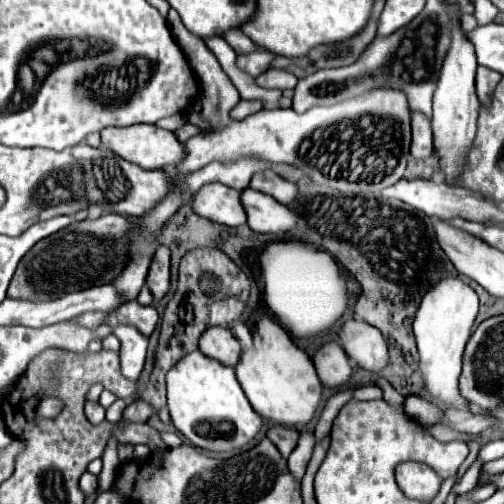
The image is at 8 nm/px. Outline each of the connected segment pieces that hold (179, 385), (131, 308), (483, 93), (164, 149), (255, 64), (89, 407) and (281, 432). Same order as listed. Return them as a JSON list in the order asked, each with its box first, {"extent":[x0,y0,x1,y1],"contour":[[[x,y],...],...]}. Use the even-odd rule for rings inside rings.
[{"extent":[165,350,263,452],"contour":[[[195,350],[183,356],[167,372],[165,380],[171,422],[193,446],[211,452],[237,450],[251,442],[261,430],[263,420],[245,398],[231,366],[223,366],[221,362]]]},{"extent":[109,300,159,336],"contour":[[[131,300],[119,306],[117,312],[109,316],[109,326],[133,324],[143,336],[151,336],[151,332],[157,326],[157,320],[159,320],[159,314],[153,306],[141,306],[137,300]]]},{"extent":[477,66,501,106],"contour":[[[485,66],[477,68],[477,96],[479,96],[481,104],[485,104],[485,106],[491,104],[491,96],[493,96],[495,86],[499,84],[499,80],[501,80],[501,74],[497,74],[495,70],[489,70]]]},{"extent":[101,124,185,170],"contour":[[[135,124],[129,128],[103,128],[101,144],[107,150],[115,152],[117,156],[131,160],[133,164],[139,164],[145,170],[161,170],[163,166],[177,164],[185,158],[185,148],[181,148],[183,144],[175,138],[175,134],[159,126],[151,126],[151,124]]]},{"extent":[237,48,275,78],"contour":[[[257,48],[257,52],[251,52],[249,56],[237,56],[237,66],[241,70],[245,70],[247,74],[251,74],[253,78],[257,78],[259,74],[263,74],[267,68],[271,68],[275,60],[275,54],[263,48]]]},{"extent":[85,400,105,424],"contour":[[[85,400],[85,416],[91,424],[101,424],[105,420],[105,408],[99,402]]]},{"extent":[267,426,299,458],"contour":[[[271,426],[267,430],[267,438],[279,448],[279,452],[283,454],[283,458],[287,458],[291,454],[291,450],[297,446],[297,438],[299,432],[295,428],[285,428],[285,426]]]}]

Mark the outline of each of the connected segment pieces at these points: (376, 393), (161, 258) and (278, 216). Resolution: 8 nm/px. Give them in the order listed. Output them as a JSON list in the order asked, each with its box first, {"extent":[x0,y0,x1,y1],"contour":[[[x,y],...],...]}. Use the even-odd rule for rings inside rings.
[{"extent":[355,386,383,400],"contour":[[[363,386],[363,388],[359,388],[357,392],[355,392],[355,400],[363,400],[363,398],[369,398],[369,400],[377,400],[377,398],[381,398],[383,396],[383,390],[381,388],[377,388],[377,386]]]},{"extent":[147,246,169,300],"contour":[[[167,246],[157,248],[147,274],[147,286],[155,300],[161,300],[167,294],[169,290],[169,248]]]},{"extent":[241,188,297,232],"contour":[[[253,188],[241,190],[241,204],[247,214],[247,226],[253,232],[287,232],[297,222],[297,214],[289,212],[287,206]]]}]

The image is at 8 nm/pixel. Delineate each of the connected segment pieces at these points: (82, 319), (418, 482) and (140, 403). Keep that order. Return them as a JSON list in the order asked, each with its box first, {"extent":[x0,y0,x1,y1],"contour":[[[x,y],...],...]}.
[{"extent":[77,312,107,330],"contour":[[[85,312],[85,314],[77,316],[77,324],[97,330],[105,322],[105,318],[107,318],[107,312]]]},{"extent":[395,462,441,500],"contour":[[[403,462],[395,468],[395,480],[399,488],[417,500],[433,500],[441,488],[441,478],[425,464]]]},{"extent":[123,400,155,422],"contour":[[[133,400],[133,402],[125,408],[123,418],[125,418],[127,422],[147,422],[147,418],[149,418],[153,412],[155,412],[155,408],[153,408],[149,402],[145,402],[145,400]]]}]

